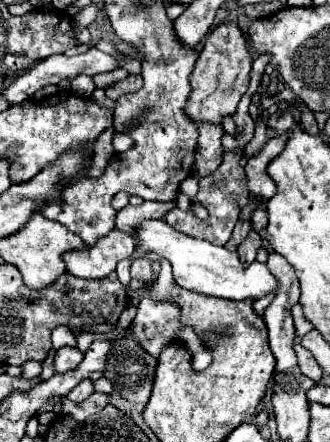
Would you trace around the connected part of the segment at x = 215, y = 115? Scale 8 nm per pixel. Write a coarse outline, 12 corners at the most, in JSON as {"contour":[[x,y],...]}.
{"contour":[[235,22],[211,30],[183,110],[199,126],[233,116],[253,58]]}

